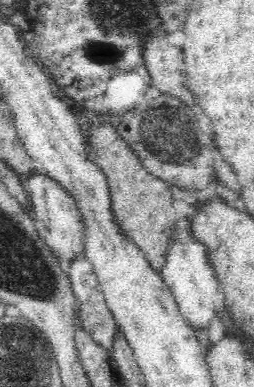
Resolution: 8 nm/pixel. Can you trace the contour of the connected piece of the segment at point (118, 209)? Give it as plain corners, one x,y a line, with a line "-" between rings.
101,123
101,127
89,129
87,146
92,161
102,168
107,177
111,194
111,210
115,214
115,220
121,226
121,232
140,247
140,251
145,254
152,268
160,273
167,243
171,239
176,221
170,185
159,177
153,176
146,169
133,150
133,146
121,138
120,133
111,123

